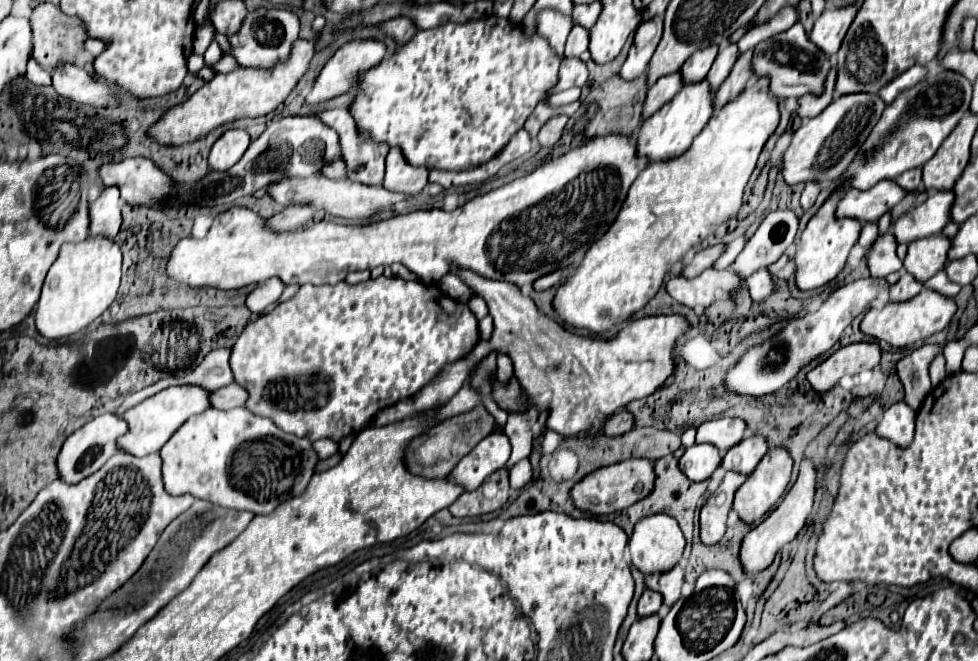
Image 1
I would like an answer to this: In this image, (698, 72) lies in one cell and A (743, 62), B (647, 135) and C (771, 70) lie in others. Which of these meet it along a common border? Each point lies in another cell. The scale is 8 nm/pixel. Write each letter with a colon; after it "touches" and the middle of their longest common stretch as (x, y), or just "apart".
A: apart
B: touches (694, 83)
C: apart

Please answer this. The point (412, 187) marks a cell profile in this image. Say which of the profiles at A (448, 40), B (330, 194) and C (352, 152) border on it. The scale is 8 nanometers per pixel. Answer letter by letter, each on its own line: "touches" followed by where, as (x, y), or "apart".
A: touches (407, 160)
B: touches (394, 191)
C: touches (385, 165)

